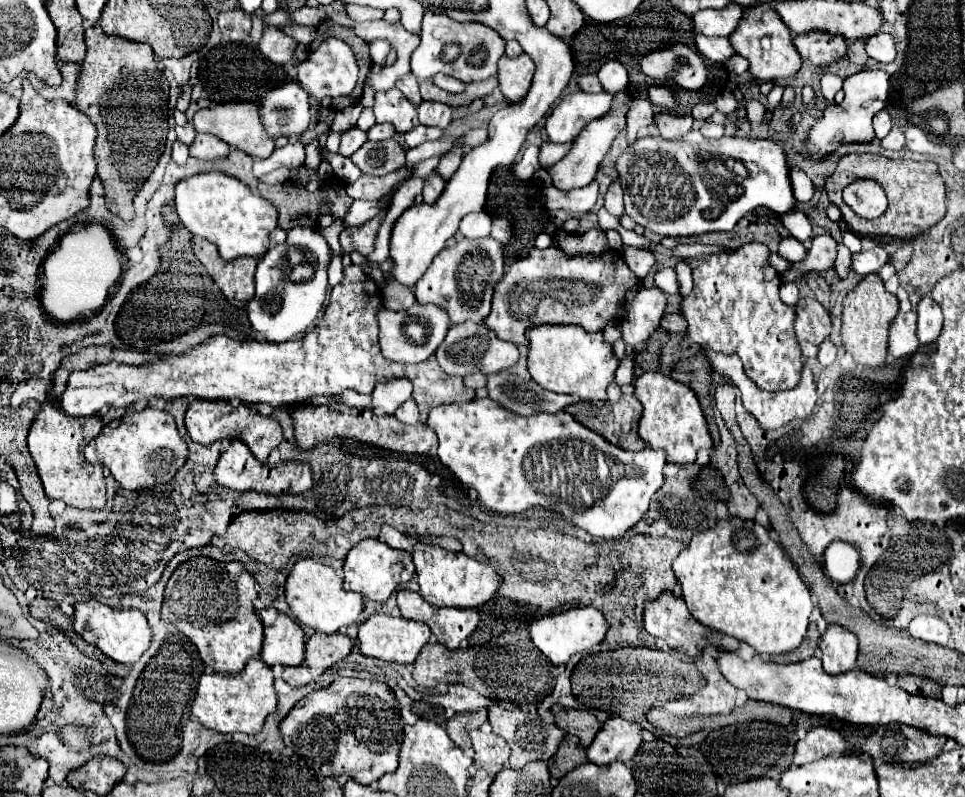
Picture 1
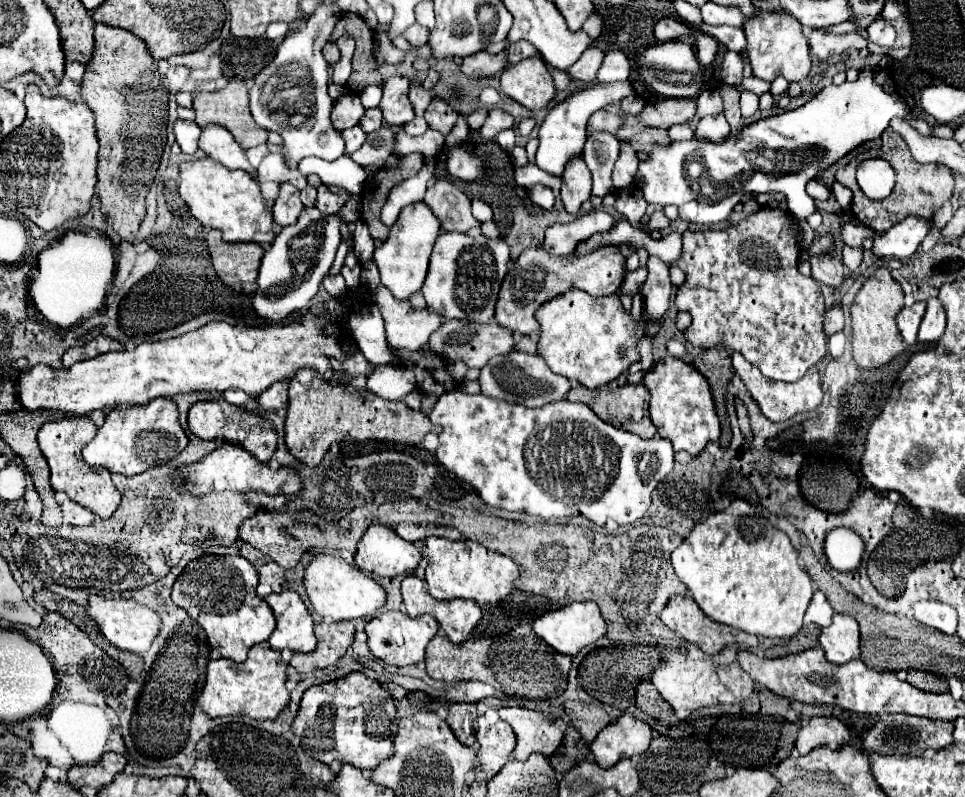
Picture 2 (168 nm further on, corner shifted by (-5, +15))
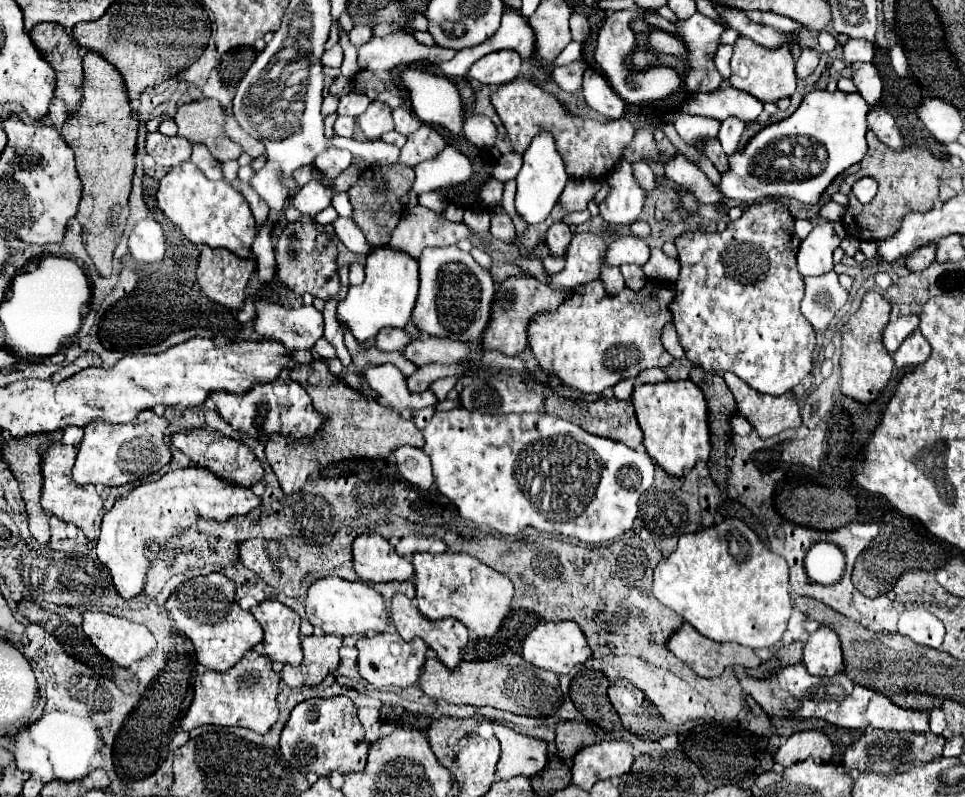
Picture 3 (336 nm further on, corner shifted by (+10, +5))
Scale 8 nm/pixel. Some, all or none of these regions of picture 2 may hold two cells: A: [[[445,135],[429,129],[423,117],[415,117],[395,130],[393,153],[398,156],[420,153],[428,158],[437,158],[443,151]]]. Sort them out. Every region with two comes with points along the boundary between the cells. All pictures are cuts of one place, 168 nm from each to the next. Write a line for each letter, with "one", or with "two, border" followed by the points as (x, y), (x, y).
A: two, border (402, 128), (410, 135), (417, 135), (429, 129)

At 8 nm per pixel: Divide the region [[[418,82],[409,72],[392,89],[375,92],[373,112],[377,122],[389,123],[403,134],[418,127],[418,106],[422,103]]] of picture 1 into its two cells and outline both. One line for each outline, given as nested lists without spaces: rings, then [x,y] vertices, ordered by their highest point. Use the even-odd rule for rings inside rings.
[[[409,72],[403,75],[403,77],[399,79],[399,82],[395,83],[395,87],[407,97],[407,100],[411,100],[416,106],[422,103],[418,82],[417,77]]]
[[[396,87],[387,91],[375,92],[373,112],[377,122],[389,123],[397,133],[407,133],[420,124],[418,106]]]

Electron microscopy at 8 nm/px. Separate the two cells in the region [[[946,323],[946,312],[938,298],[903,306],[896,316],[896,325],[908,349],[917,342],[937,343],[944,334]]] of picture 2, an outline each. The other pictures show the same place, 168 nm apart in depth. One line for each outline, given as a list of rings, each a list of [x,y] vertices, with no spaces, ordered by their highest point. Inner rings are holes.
[[[938,298],[927,300],[927,308],[918,329],[917,342],[928,344],[941,340],[946,328],[947,318],[944,307]]]
[[[917,301],[912,306],[903,306],[896,316],[896,325],[908,349],[912,349],[917,343],[918,329],[926,308],[927,302]]]

